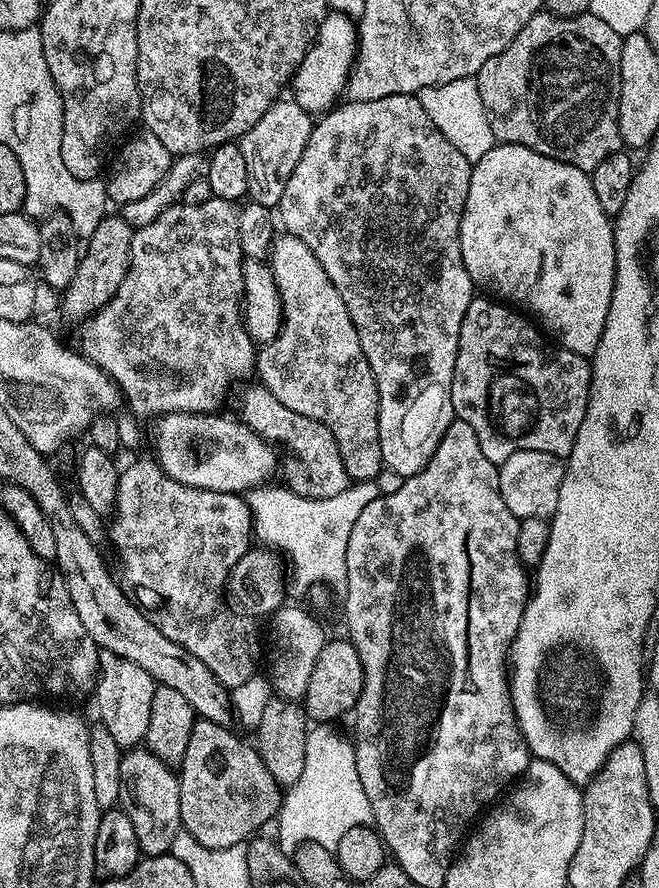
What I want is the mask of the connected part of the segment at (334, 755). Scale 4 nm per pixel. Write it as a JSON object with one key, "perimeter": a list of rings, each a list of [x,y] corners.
{"perimeter":[[[320,722],[313,725],[306,738],[305,765],[296,785],[298,810],[281,809],[277,813],[278,834],[276,841],[281,850],[295,855],[305,843],[335,851],[347,830],[354,826],[371,825],[374,822],[370,800],[358,777],[356,752],[353,743],[333,732],[331,725]]]}

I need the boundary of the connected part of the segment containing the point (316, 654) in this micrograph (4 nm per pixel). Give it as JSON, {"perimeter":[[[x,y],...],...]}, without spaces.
{"perimeter":[[[283,603],[269,617],[270,623],[270,674],[268,680],[273,691],[281,698],[299,701],[303,699],[310,682],[314,666],[321,656],[322,646],[327,643],[327,635],[319,622],[300,606]]]}

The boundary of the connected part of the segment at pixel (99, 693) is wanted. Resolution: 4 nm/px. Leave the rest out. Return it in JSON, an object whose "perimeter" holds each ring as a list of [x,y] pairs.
{"perimeter":[[[101,651],[100,668],[96,671],[96,712],[99,723],[110,730],[114,742],[122,750],[143,745],[146,741],[146,730],[150,726],[150,702],[154,702],[155,680],[142,670],[142,666],[134,666],[130,658],[122,658],[113,652]]]}

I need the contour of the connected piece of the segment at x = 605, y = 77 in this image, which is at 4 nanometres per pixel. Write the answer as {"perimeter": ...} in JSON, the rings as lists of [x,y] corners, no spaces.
{"perimeter":[[[541,10],[530,18],[530,22],[526,22],[526,26],[522,26],[522,30],[518,30],[518,34],[512,39],[510,46],[506,46],[506,50],[502,50],[502,54],[490,58],[486,62],[486,66],[482,66],[482,70],[476,72],[474,79],[478,86],[478,94],[482,94],[482,106],[486,106],[486,114],[490,118],[490,130],[499,143],[526,146],[546,158],[566,162],[570,166],[590,174],[594,170],[594,166],[598,166],[598,162],[602,162],[602,158],[610,158],[610,154],[624,148],[618,130],[621,62],[622,37],[614,30],[610,30],[610,26],[606,26],[606,22],[602,22],[602,18],[592,15],[591,11],[584,12],[580,16],[555,16],[552,12]]]}

